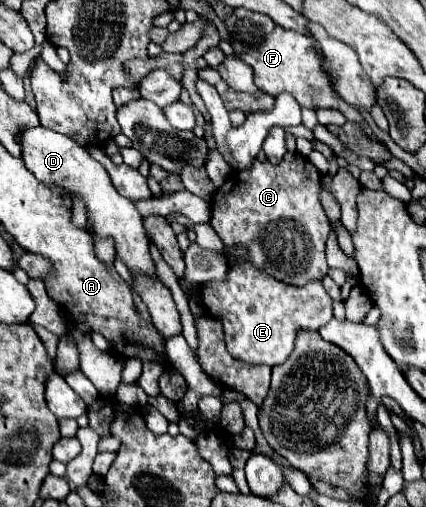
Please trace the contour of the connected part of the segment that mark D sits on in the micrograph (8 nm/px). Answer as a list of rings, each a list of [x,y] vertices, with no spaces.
[[[44,126],[22,128],[18,140],[22,144],[22,160],[26,168],[40,182],[52,182],[56,186],[62,186],[68,192],[68,196],[76,194],[86,204],[88,230],[98,238],[112,236],[116,242],[116,254],[126,262],[130,272],[144,272],[154,276],[154,262],[148,250],[148,236],[142,228],[142,216],[132,200],[116,192],[106,168],[100,162],[96,162],[84,146],[74,142],[74,138]]]

